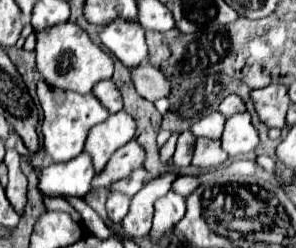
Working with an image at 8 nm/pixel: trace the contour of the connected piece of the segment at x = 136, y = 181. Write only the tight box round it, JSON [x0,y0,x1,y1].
[107,167,147,197]

